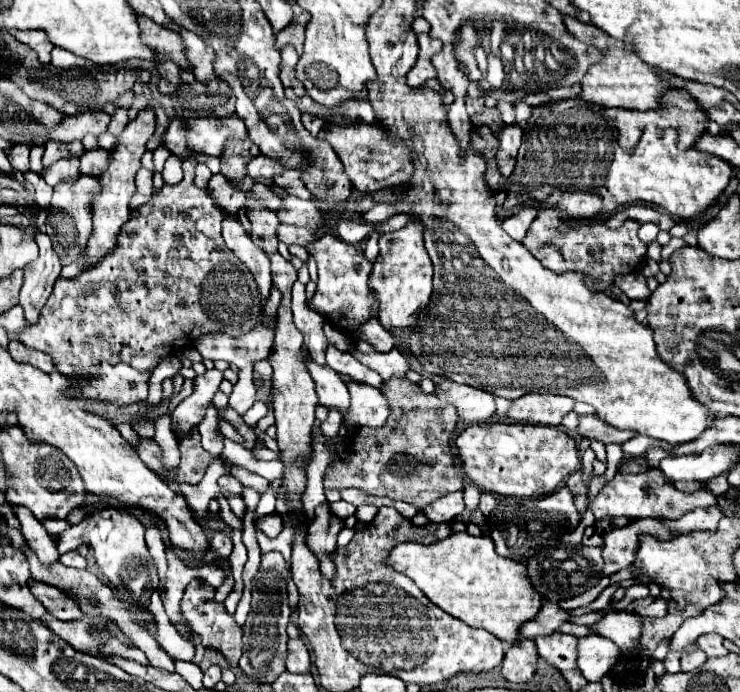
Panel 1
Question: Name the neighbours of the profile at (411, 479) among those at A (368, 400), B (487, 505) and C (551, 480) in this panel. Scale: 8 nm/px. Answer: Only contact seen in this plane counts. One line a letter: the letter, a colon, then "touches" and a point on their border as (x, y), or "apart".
A: touches (385, 421)
B: apart
C: touches (457, 456)

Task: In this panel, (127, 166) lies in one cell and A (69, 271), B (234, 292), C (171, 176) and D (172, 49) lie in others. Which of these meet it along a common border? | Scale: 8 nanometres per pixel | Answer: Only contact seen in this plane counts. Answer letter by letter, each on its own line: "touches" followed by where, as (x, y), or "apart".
A: touches (86, 260)
B: touches (115, 245)
C: apart
D: apart

